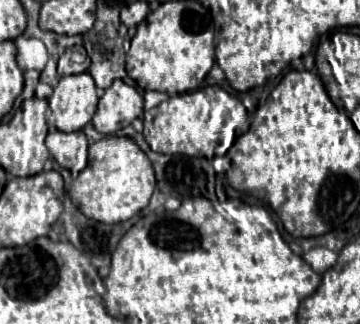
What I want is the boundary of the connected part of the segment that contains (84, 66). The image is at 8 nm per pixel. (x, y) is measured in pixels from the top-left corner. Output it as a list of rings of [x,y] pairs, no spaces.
[[[66,50],[60,60],[58,60],[58,74],[60,76],[70,76],[70,74],[80,74],[80,72],[86,72],[90,66],[90,60],[84,58],[82,62],[76,62],[72,58],[72,50]]]

